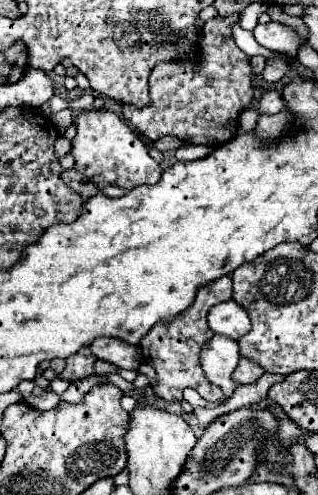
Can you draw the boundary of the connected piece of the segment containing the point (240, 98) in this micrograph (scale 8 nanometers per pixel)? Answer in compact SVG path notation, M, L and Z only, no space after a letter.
M226 16L226 18L212 18L208 20L202 30L200 30L200 40L198 40L198 50L192 58L184 62L158 62L152 72L150 72L150 102L144 108L138 108L134 104L124 104L122 114L124 118L136 126L136 130L156 142L160 136L172 134L180 138L182 142L188 144L202 144L202 146L220 146L228 140L232 140L238 132L238 118L246 110L246 106L252 100L252 68L248 64L248 56L234 44L230 24L238 22L236 16Z

